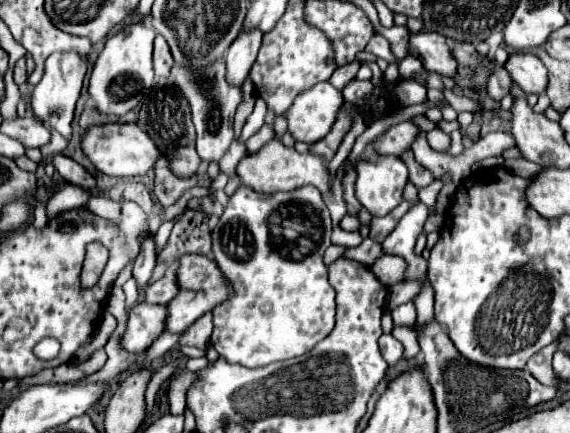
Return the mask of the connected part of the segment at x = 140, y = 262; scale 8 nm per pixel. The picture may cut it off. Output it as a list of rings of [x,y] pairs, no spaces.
[[[148,235],[146,237],[146,247],[142,247],[142,255],[138,255],[138,259],[134,263],[134,271],[132,271],[132,277],[136,279],[136,285],[138,285],[140,291],[146,289],[146,285],[152,277],[154,265],[156,265],[156,251],[154,251],[154,241]]]

